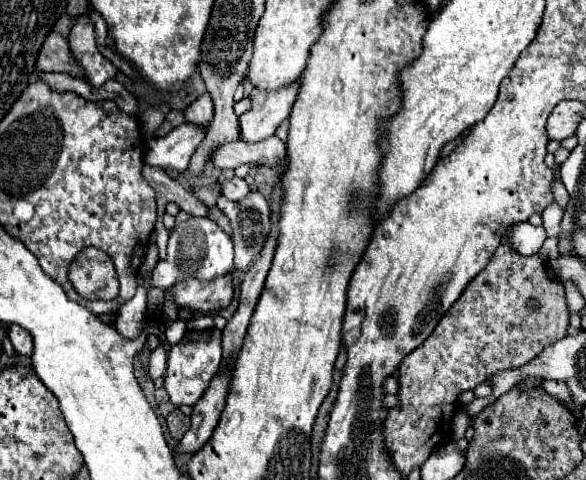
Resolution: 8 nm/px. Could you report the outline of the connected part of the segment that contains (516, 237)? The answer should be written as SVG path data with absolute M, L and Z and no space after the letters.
M516 222L506 226L504 234L502 234L502 242L508 242L508 246L522 254L522 256L530 256L536 254L540 250L540 246L546 240L546 232L542 226L532 226L530 222Z

